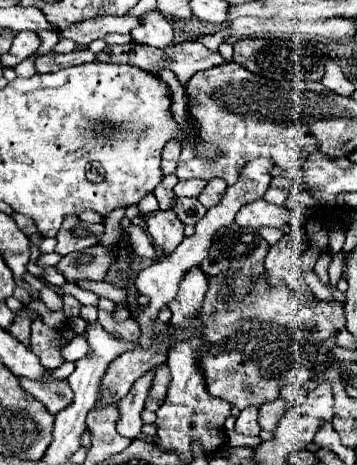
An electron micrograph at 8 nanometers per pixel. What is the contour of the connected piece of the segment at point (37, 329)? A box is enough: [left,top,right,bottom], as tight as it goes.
[29,318,63,368]

